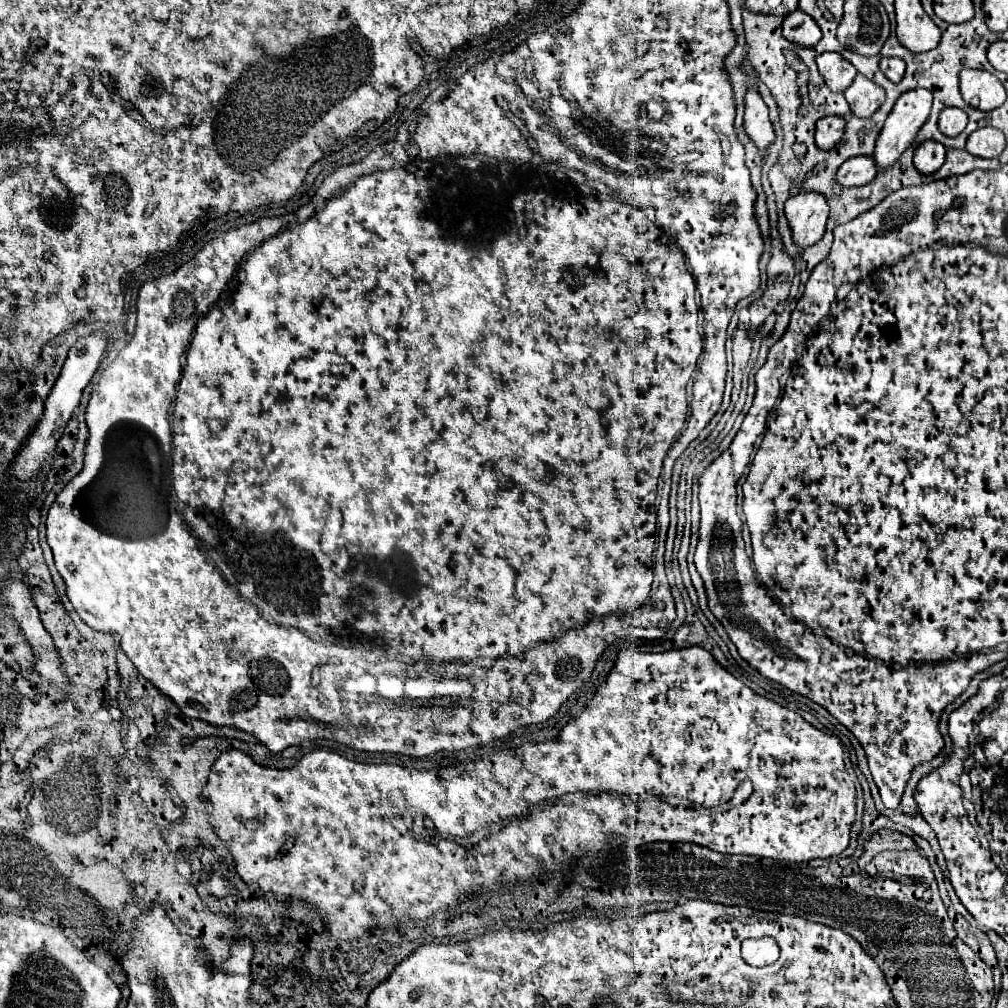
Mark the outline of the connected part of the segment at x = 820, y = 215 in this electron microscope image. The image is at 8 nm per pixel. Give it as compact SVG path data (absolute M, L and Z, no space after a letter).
M807 190L791 196L785 202L785 216L793 230L795 244L807 248L823 238L829 206L823 194Z

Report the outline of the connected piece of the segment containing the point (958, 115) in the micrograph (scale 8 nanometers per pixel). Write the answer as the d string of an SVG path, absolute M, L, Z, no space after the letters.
M947 106L939 114L939 130L947 136L957 136L967 126L967 114L961 108Z

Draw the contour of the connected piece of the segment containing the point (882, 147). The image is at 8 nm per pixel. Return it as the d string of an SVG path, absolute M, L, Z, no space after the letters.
M925 88L907 90L897 98L873 152L873 158L879 168L895 164L899 156L911 146L915 134L929 118L931 98L931 92Z

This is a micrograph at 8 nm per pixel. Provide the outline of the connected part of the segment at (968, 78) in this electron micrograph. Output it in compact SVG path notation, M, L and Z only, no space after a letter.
M963 68L961 74L961 94L969 104L973 98L979 98L979 110L993 110L1005 102L1005 88L1001 80L987 70Z

